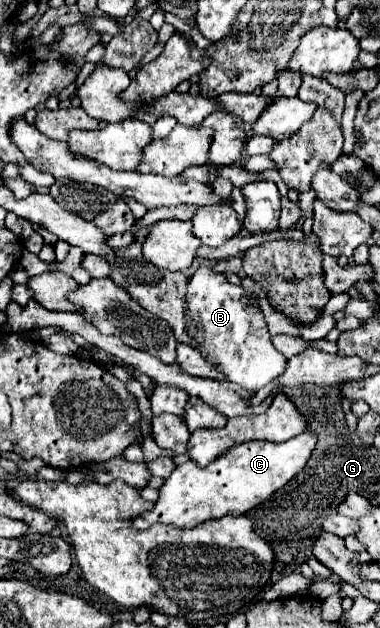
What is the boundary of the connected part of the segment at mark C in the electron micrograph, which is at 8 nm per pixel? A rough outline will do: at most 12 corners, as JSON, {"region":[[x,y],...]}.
{"region":[[315,434],[177,466],[149,512],[191,528],[243,514],[305,466]]}

